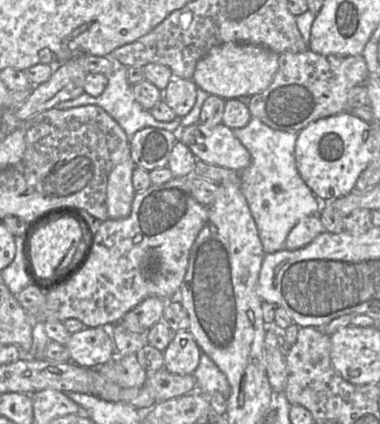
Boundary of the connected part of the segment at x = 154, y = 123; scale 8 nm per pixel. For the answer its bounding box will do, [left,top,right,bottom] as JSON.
[55,66,181,137]

